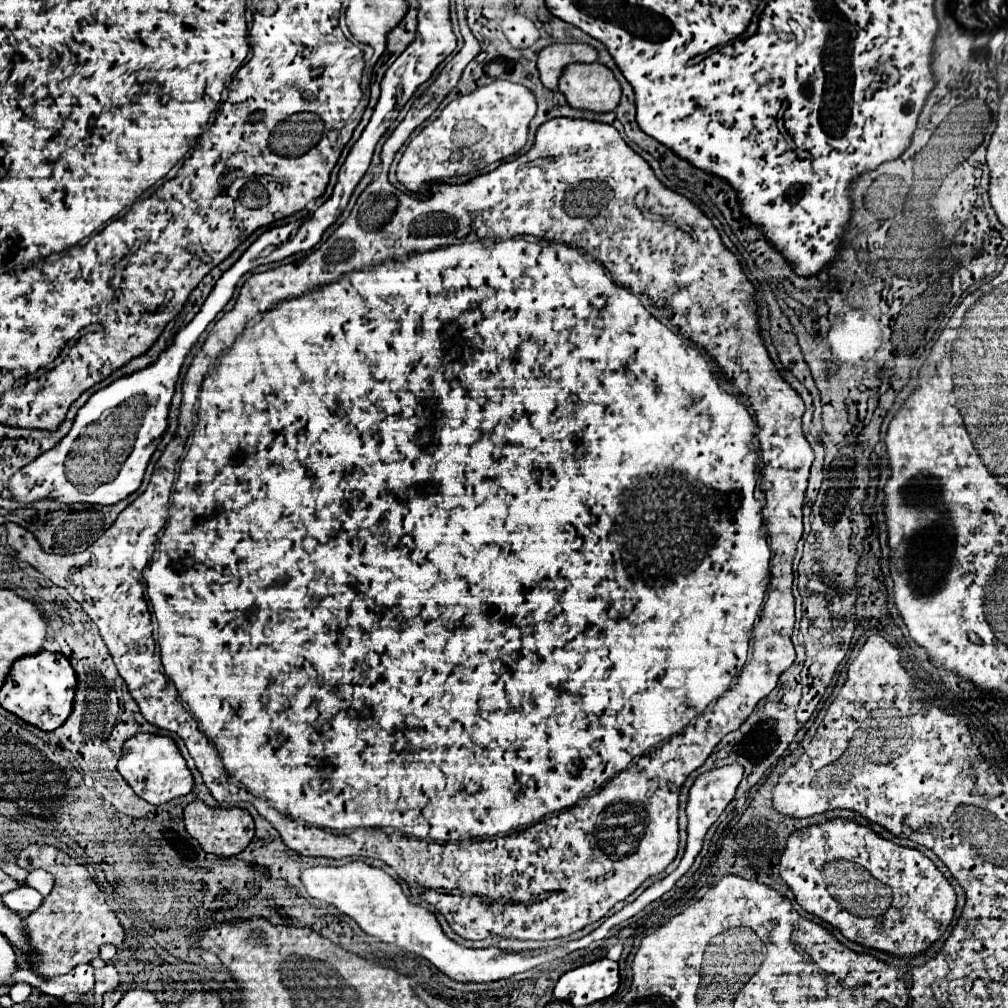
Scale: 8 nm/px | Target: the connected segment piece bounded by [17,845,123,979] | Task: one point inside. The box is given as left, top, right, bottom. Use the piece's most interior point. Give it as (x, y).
(74, 921)

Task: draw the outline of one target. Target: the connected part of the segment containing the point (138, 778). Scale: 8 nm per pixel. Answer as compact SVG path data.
M139 733L133 735L123 743L121 759L117 765L117 771L123 775L123 779L133 787L133 791L145 799L147 803L161 805L175 797L187 795L193 787L193 775L187 769L187 763L183 755L179 753L175 741L171 737L163 735L151 735L151 733Z

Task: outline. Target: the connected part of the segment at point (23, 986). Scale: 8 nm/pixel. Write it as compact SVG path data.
M15 983L11 988L10 991L14 993L14 995L21 995L20 996L15 996L14 1001L16 1003L23 1003L27 1000L29 995L32 993L32 987L28 983Z

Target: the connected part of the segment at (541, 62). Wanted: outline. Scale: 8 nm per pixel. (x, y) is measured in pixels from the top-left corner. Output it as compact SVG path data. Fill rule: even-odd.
M555 43L555 45L545 47L543 51L539 51L539 57L537 57L537 69L541 73L541 83L547 89L555 91L563 67L575 61L593 63L597 61L597 51L585 43L569 43L569 45Z

